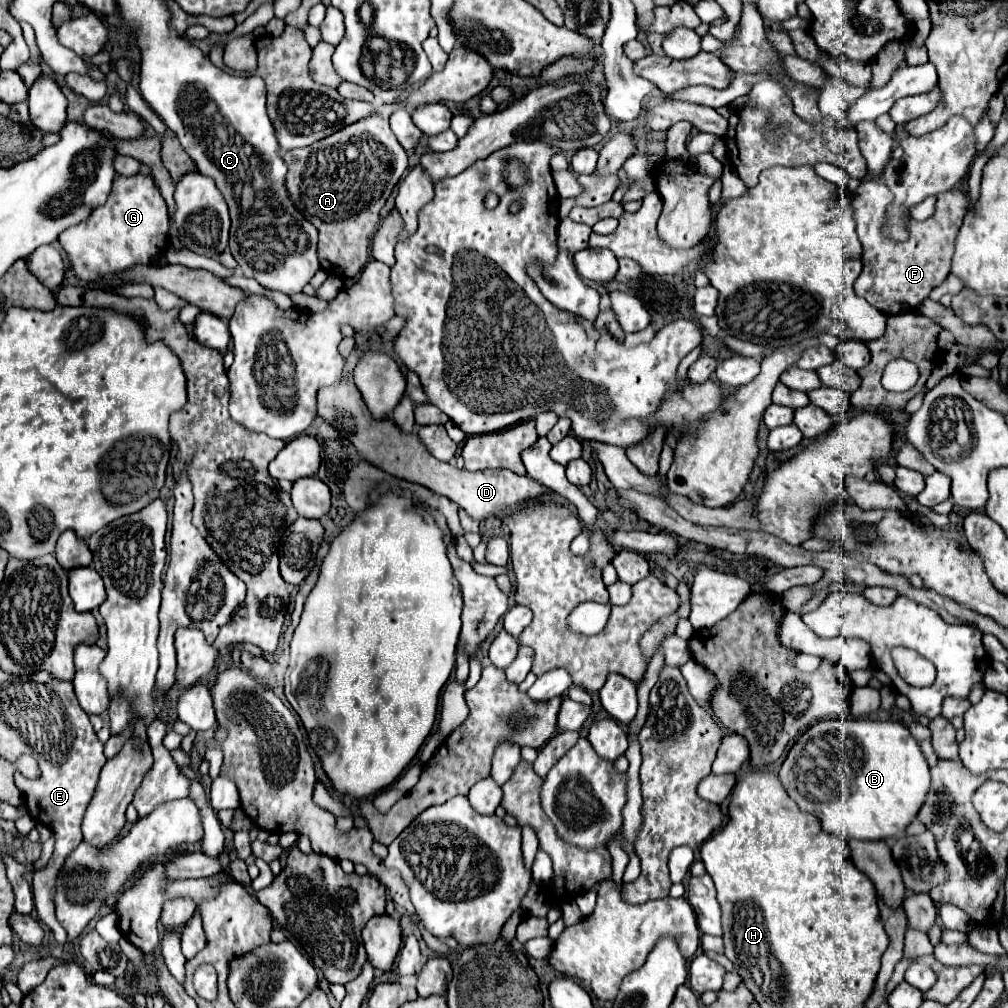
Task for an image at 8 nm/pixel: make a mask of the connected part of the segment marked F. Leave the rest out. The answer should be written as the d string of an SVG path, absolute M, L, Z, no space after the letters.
M865 179L859 183L853 207L857 235L863 245L863 271L855 281L855 293L869 301L885 315L899 315L901 311L915 311L931 293L933 287L941 285L951 271L951 257L955 251L955 237L967 213L967 191L947 191L937 197L933 217L927 221L909 221L911 237L905 243L889 243L879 231L887 205L893 195L881 179Z

